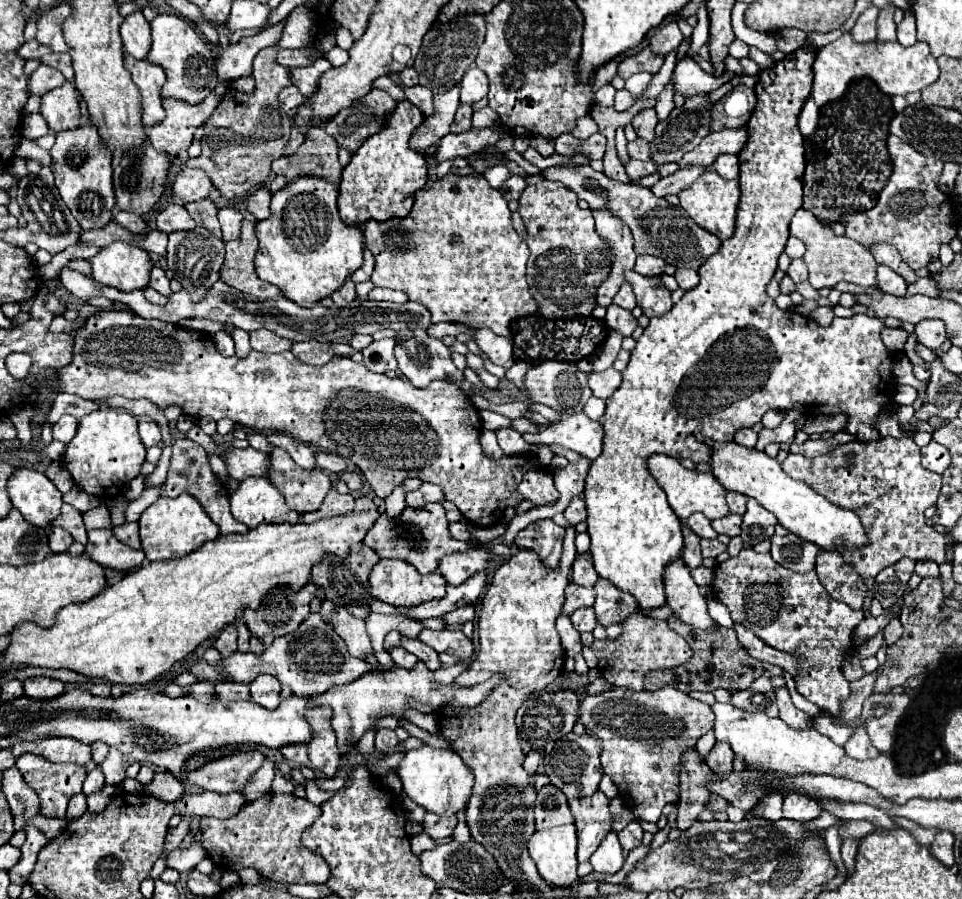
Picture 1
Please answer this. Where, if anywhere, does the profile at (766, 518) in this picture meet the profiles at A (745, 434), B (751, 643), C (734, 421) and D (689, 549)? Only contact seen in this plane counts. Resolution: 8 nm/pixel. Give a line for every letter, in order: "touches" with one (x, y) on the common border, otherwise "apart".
A: apart
B: apart
C: apart
D: apart

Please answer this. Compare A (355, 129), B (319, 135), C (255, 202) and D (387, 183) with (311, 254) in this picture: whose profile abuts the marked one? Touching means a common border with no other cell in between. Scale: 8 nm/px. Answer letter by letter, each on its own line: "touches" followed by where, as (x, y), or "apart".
A: apart
B: touches (317, 178)
C: touches (269, 211)
D: touches (339, 213)

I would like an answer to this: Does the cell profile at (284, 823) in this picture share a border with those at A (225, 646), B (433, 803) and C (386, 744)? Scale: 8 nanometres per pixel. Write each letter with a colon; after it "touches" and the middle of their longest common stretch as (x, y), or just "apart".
A: apart
B: apart
C: apart

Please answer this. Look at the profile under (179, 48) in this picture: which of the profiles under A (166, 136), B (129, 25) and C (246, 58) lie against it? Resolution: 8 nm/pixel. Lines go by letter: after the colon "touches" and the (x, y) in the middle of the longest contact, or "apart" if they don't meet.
A: touches (186, 102)
B: touches (151, 39)
C: touches (215, 68)

